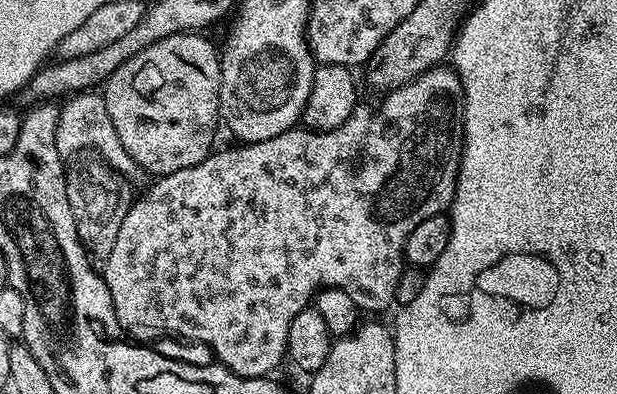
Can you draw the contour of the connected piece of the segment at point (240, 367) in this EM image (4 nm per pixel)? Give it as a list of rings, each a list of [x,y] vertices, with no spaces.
[[[449,66],[428,68],[410,84],[392,88],[378,100],[381,101],[377,108],[368,108],[365,102],[358,103],[351,118],[330,132],[310,132],[304,126],[294,126],[270,140],[241,144],[227,152],[214,151],[203,162],[187,166],[187,170],[175,170],[175,174],[154,179],[153,189],[142,200],[141,197],[136,199],[127,210],[127,218],[123,218],[123,226],[119,226],[119,238],[115,238],[115,246],[111,246],[111,254],[103,262],[107,290],[111,290],[115,318],[122,329],[126,333],[162,332],[165,336],[182,336],[185,340],[206,344],[217,355],[214,357],[236,376],[268,377],[280,366],[281,359],[286,359],[287,330],[291,326],[291,318],[295,318],[299,310],[310,307],[321,289],[338,288],[351,294],[358,309],[364,311],[366,308],[369,312],[381,312],[390,307],[403,271],[407,234],[411,234],[419,222],[442,215],[453,202],[463,143],[461,79]]]

